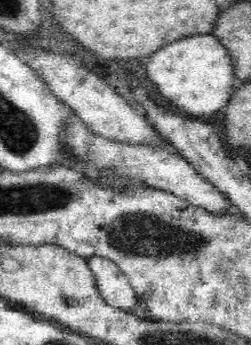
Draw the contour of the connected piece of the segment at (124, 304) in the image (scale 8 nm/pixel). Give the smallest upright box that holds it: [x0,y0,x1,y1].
[88,257,143,311]

